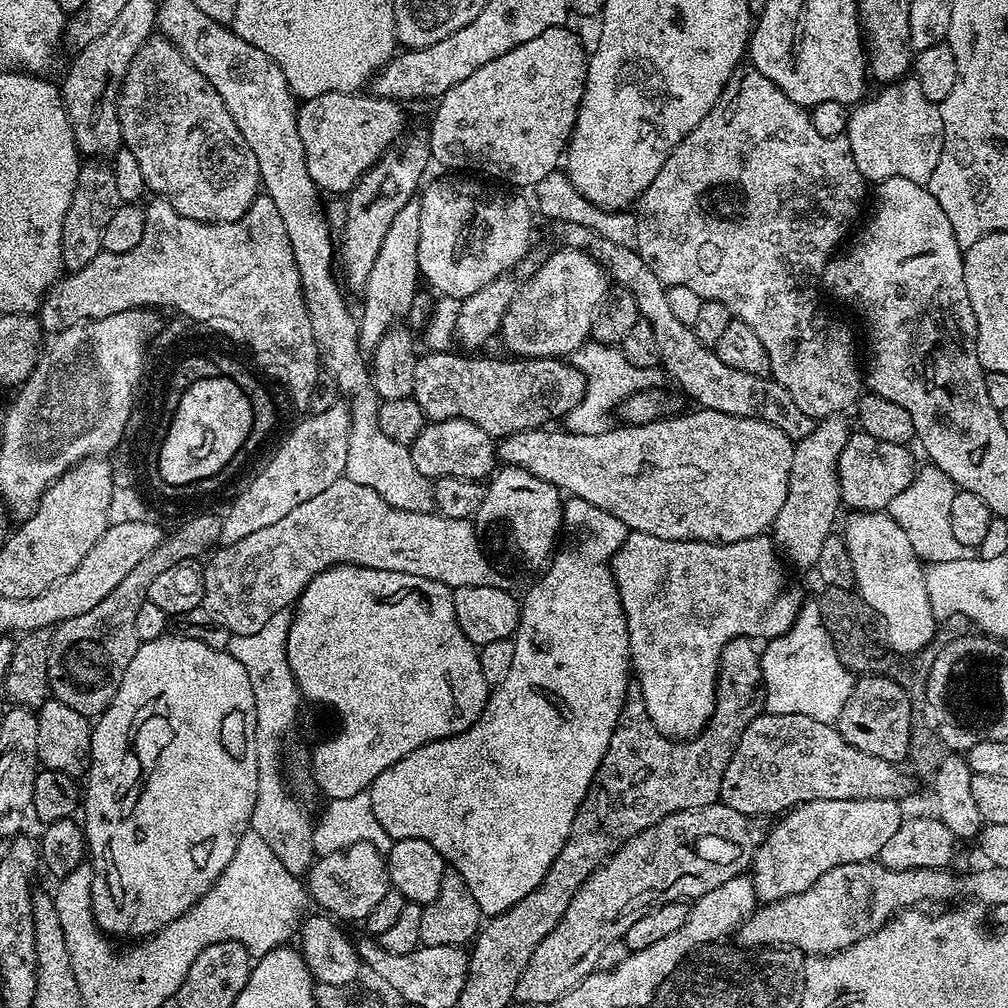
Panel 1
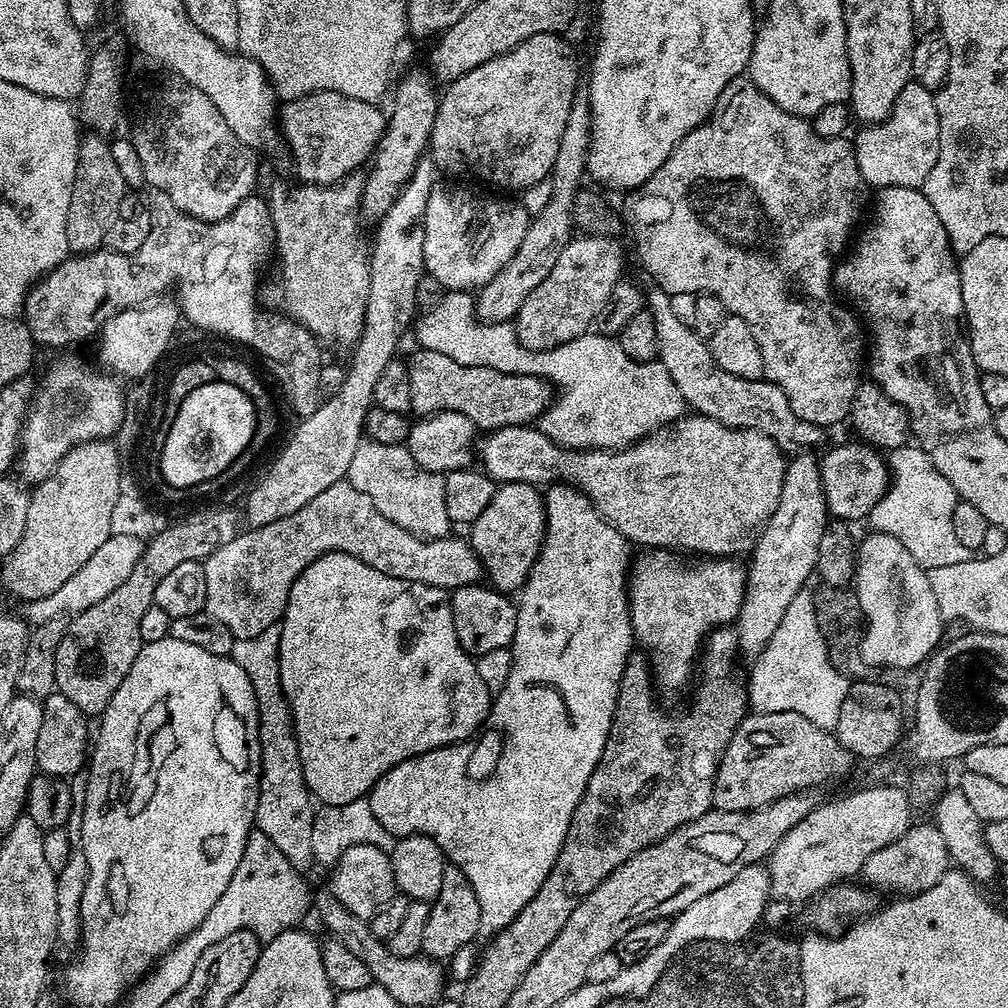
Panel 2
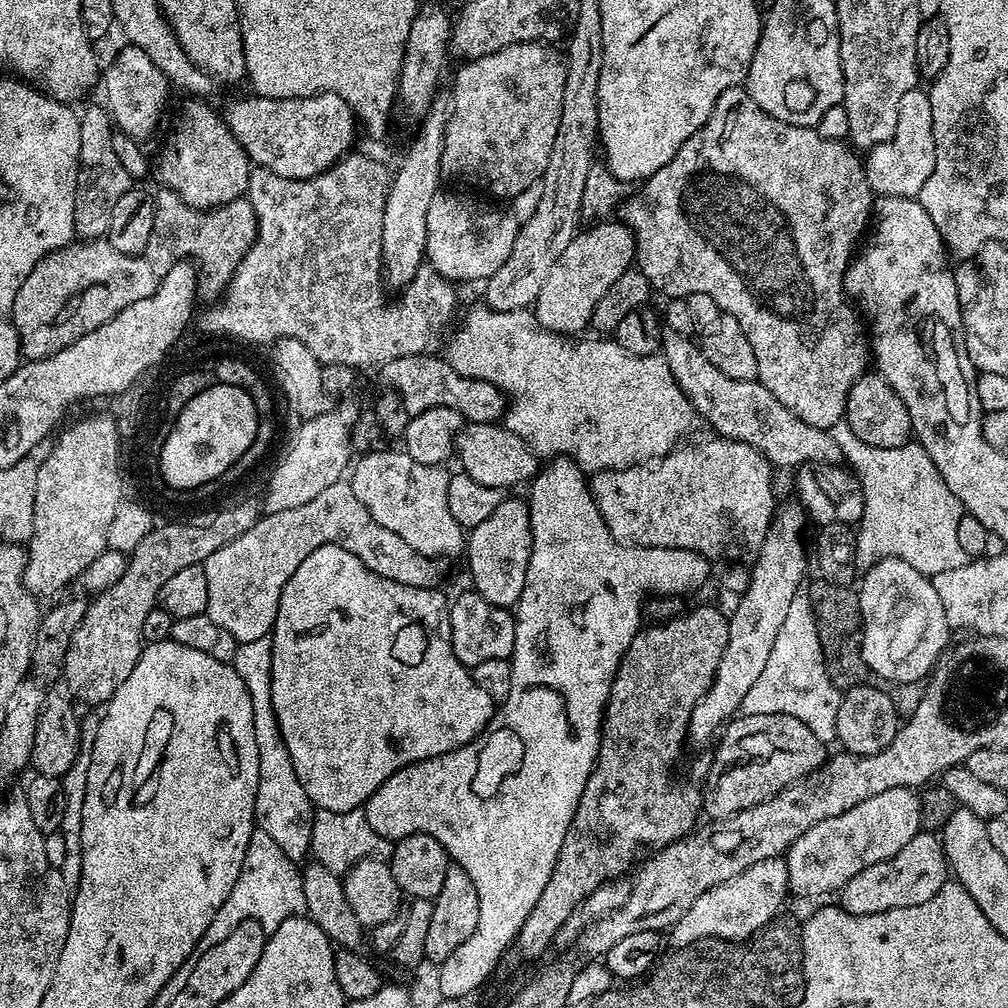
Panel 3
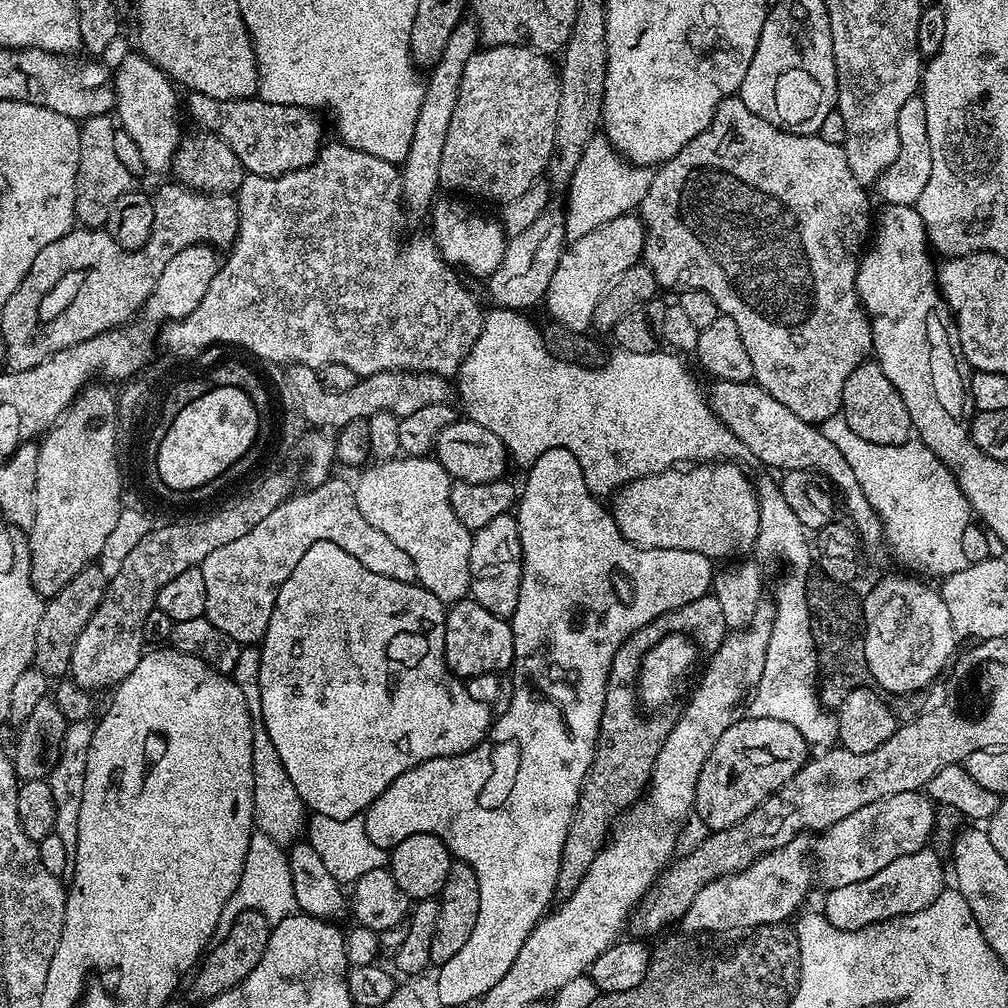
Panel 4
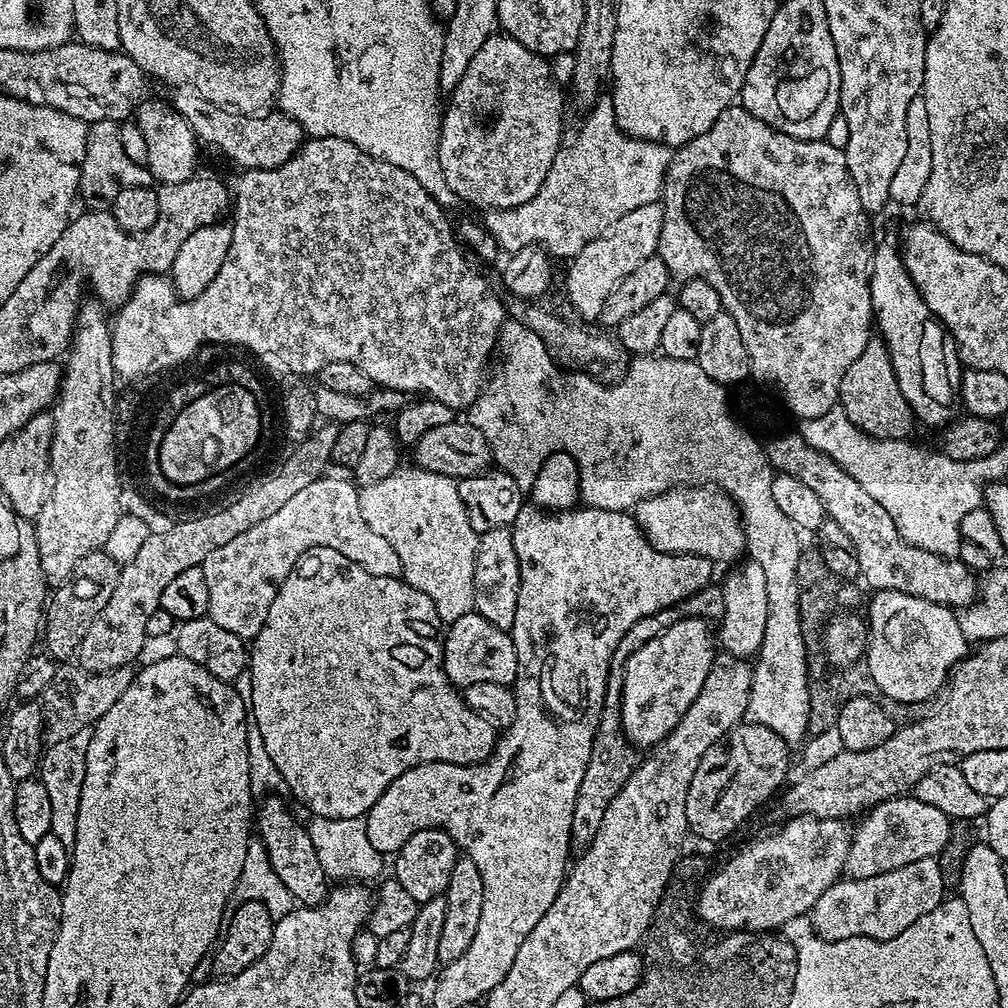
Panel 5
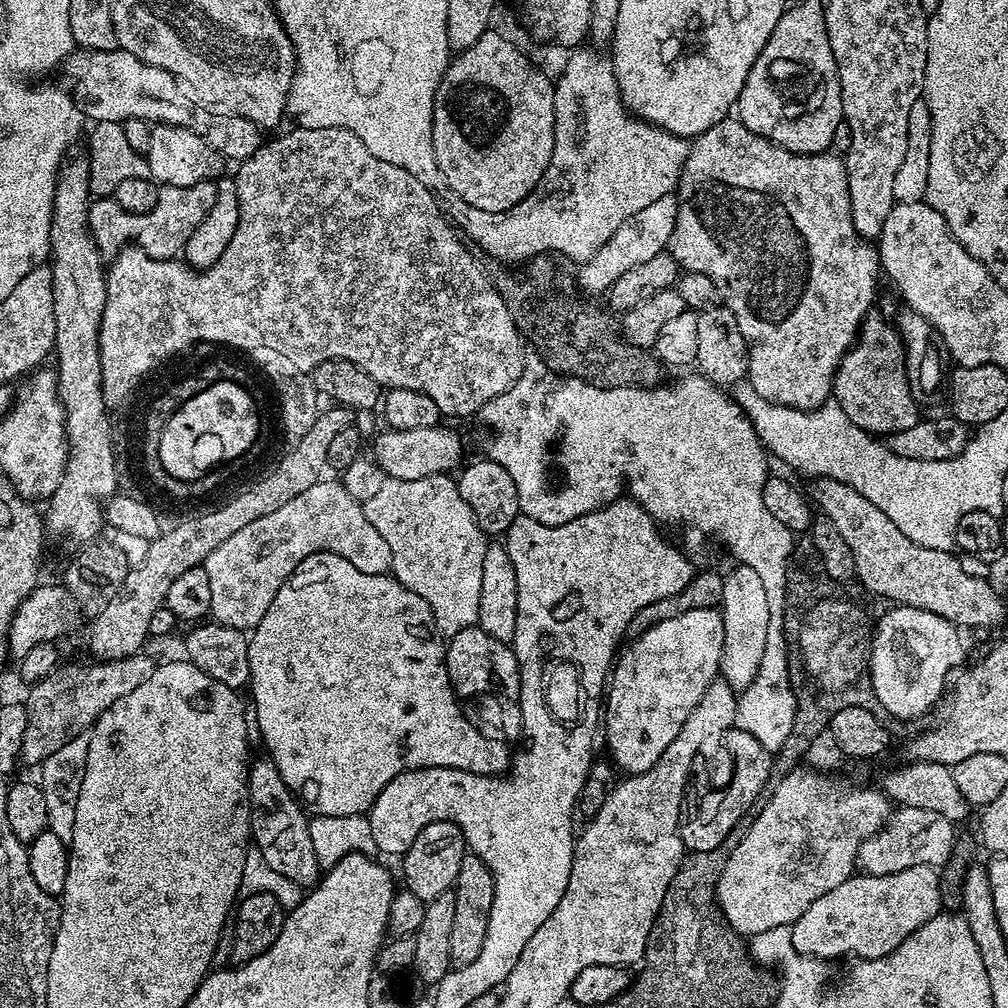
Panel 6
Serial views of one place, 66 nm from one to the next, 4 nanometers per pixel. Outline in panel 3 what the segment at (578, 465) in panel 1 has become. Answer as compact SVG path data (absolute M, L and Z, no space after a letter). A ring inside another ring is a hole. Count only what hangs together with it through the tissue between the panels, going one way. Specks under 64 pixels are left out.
M465 423L456 436L454 456L460 459L459 467L470 478L474 478L474 482L501 490L509 490L515 484L527 485L542 467L541 461L536 461L537 453L529 444L499 423ZM713 435L711 439L700 440L697 444L688 444L689 442L681 443L662 457L654 460L645 460L644 463L635 464L629 468L611 468L605 472L595 473L590 480L592 499L596 501L598 510L606 522L607 528L612 531L613 537L641 548L681 548L682 550L694 550L698 554L707 556L709 561L712 562L717 562L716 560L736 562L744 558L740 556L749 555L748 557L751 557L753 554L759 552L762 542L768 533L768 528L772 525L772 517L778 508L778 503L776 504L776 492L772 489L774 465L757 448L750 446L746 442L727 440L725 436L718 435Z

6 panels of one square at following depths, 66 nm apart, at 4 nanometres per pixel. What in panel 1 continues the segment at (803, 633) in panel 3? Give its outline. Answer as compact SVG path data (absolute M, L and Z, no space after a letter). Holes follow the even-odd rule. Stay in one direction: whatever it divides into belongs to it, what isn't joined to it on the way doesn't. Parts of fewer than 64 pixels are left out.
M805 603L796 621L779 636L771 637L760 655L760 679L764 692L765 713L806 714L820 716L818 722L828 724L828 716L839 718L846 698L850 698L854 676L839 660L835 644L823 622L819 603Z

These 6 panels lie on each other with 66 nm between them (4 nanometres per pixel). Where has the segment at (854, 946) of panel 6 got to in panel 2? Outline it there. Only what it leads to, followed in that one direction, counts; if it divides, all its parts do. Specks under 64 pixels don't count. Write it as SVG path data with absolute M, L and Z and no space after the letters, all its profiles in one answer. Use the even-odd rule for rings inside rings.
M916 822L894 842L882 846L882 850L874 850L874 854L866 858L862 876L869 880L867 881L869 885L877 884L880 888L893 888L896 894L915 894L933 888L949 868L950 857L946 850L946 842L935 823Z

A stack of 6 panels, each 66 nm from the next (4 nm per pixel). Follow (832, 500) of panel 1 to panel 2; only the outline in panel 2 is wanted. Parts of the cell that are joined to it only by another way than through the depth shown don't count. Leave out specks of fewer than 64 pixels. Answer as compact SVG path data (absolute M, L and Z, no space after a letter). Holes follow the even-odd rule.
M808 450L793 455L784 470L778 506L750 549L752 565L749 563L746 568L748 582L744 601L740 615L734 621L739 651L744 656L755 658L760 655L766 642L774 638L774 630L778 630L778 622L782 622L786 606L790 606L790 602L805 591L804 583L813 579L818 562L818 542L829 522L830 513L824 500L817 457Z

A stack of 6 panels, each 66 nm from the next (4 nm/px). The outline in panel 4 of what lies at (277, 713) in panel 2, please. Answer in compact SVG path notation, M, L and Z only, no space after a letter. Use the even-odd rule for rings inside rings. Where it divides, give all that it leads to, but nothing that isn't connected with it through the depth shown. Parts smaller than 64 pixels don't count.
M256 646L241 647L238 654L238 666L230 673L238 690L246 698L248 713L252 719L251 768L252 768L252 811L255 827L274 838L276 844L290 846L299 841L306 830L308 818L307 809L301 796L294 789L286 774L281 758L266 734L266 726L262 722L262 704L260 702L260 687L258 686L258 670L260 669L260 649Z

